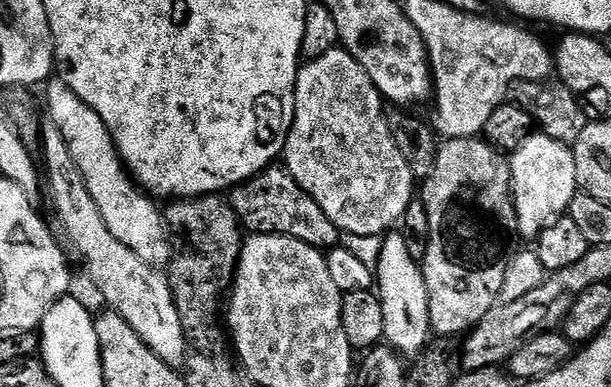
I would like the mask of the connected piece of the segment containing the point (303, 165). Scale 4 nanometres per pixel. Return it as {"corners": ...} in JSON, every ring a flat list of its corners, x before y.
{"corners":[[343,48,305,61,296,77,296,115,284,145,283,165,288,175,315,200,318,208,330,216,332,223,345,235,353,234,356,238,387,235,412,202,414,179,410,164,406,164,402,152,398,152,398,144,394,144,384,106,385,99,381,98,370,76,366,76,366,68]]}

